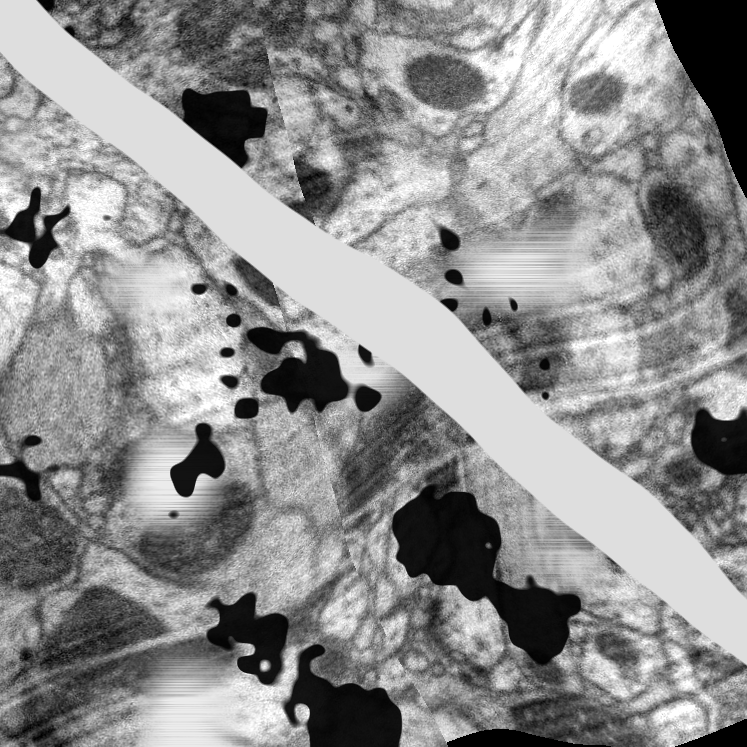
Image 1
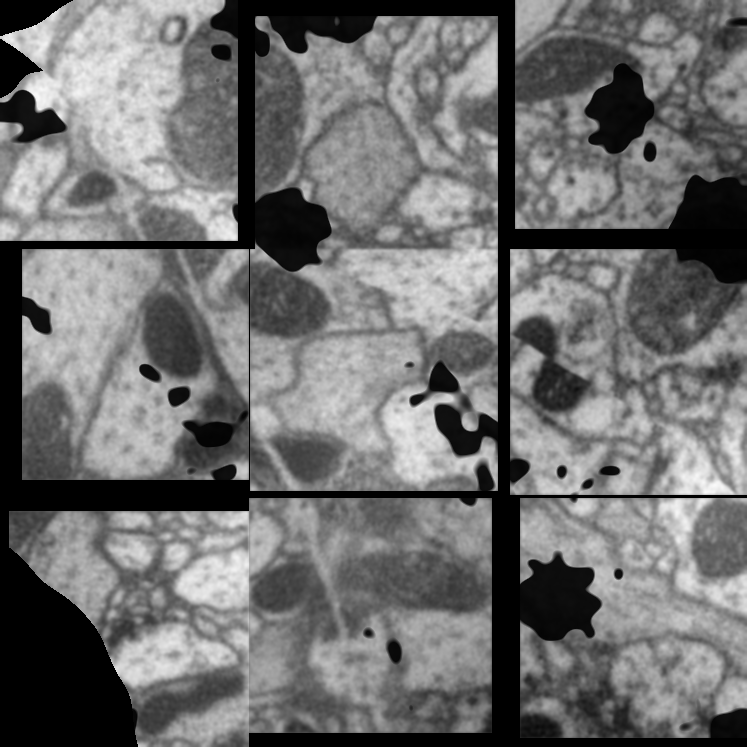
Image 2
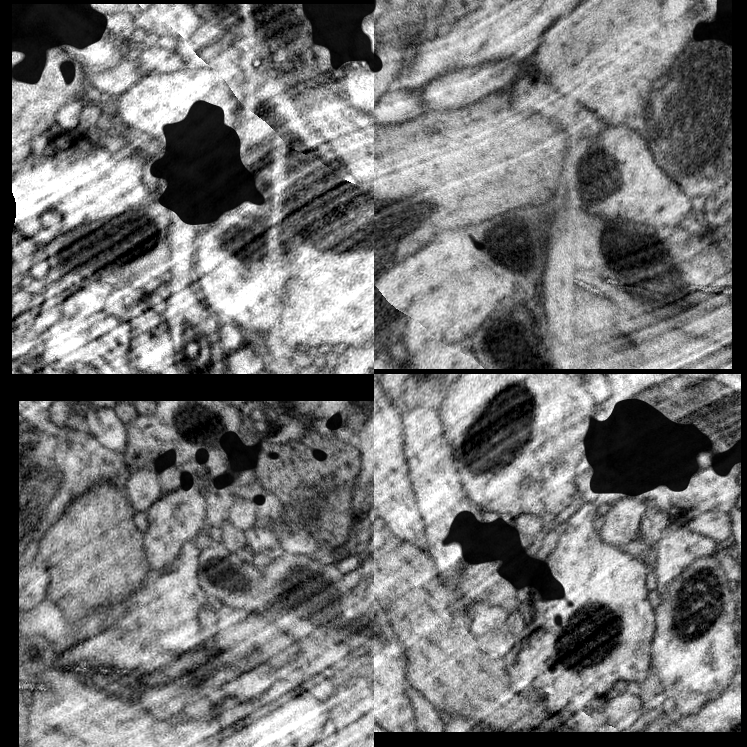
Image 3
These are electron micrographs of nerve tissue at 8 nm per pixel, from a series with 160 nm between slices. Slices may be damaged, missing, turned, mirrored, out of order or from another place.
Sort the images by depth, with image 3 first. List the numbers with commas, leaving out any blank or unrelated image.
3, 2, 1

